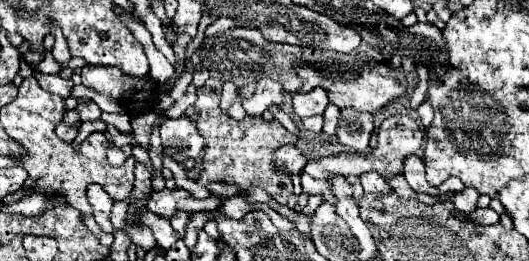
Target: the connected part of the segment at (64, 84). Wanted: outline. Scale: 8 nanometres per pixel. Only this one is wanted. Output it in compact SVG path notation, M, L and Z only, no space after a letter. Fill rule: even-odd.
M37 72L35 76L39 78L39 86L41 86L43 90L53 92L53 94L59 94L59 96L63 96L63 98L67 98L67 96L71 94L73 86L75 86L71 78L61 78L61 76L57 76L57 74L41 74L41 72Z

